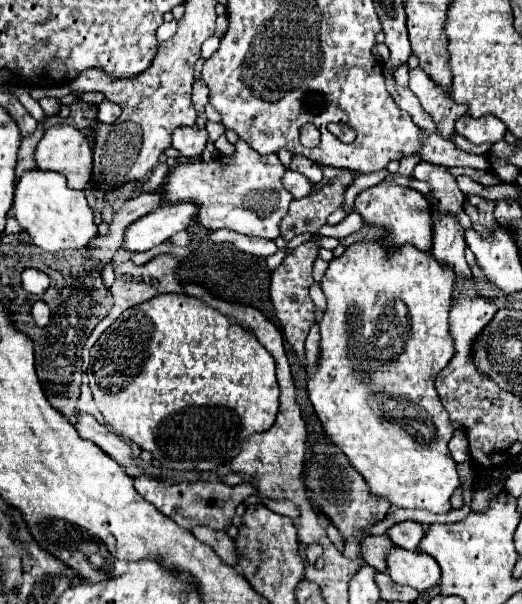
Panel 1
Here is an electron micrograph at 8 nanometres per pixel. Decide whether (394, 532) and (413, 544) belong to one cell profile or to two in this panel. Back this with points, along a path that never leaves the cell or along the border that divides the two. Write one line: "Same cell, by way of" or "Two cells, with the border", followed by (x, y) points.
Same cell, by way of (403, 539)

